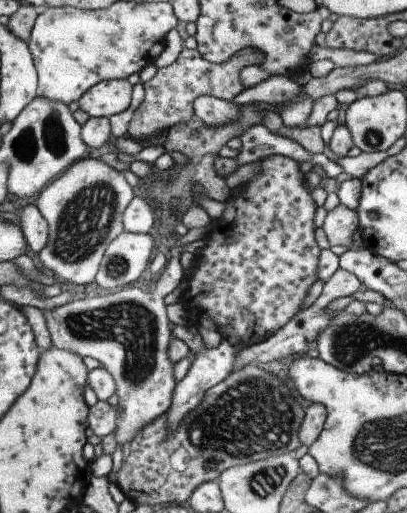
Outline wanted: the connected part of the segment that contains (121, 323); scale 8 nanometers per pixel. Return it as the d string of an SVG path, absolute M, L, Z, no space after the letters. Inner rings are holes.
M178 244L170 247L171 257L164 269L159 271L153 291L145 293L141 289L125 286L107 295L90 293L55 309L41 311L52 347L67 349L81 358L86 355L95 358L113 378L117 396L117 406L114 408L120 414L115 419L115 429L111 435L120 447L129 443L139 429L165 414L171 403L171 393L176 383L173 379L174 365L167 361L166 355L171 329L163 297L174 289L175 280L184 274L179 261L179 255L184 250L188 248Z

